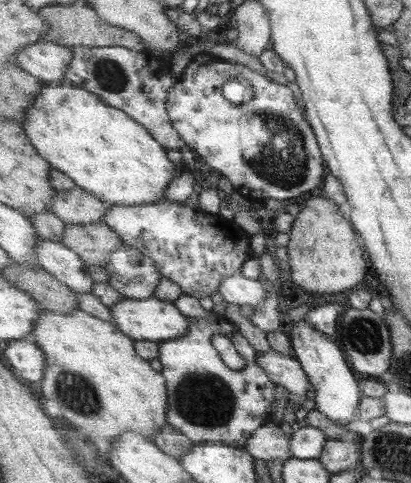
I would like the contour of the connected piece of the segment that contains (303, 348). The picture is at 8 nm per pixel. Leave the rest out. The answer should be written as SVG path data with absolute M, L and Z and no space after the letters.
M305 318L292 324L291 341L296 351L295 357L303 364L303 369L312 383L316 409L341 426L348 426L356 421L361 404L360 386L339 341L324 336Z

